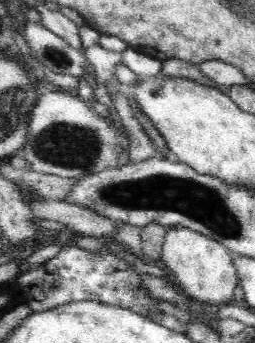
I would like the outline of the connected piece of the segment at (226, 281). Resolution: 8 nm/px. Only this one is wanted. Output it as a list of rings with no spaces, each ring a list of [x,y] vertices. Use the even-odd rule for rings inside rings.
[[[178,225],[167,229],[161,258],[166,263],[170,280],[186,296],[204,304],[217,306],[232,302],[234,292],[239,286],[239,279],[234,265],[234,255],[224,244]]]

